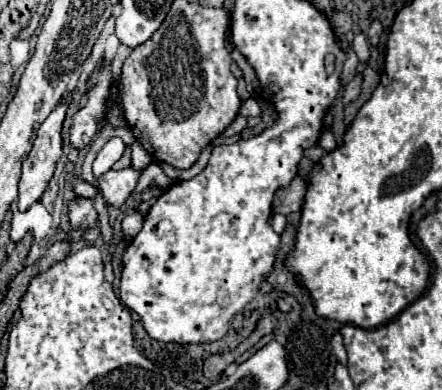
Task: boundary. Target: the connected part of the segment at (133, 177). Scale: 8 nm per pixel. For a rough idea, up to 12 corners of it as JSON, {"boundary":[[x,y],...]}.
{"boundary":[[110,169],[98,179],[104,199],[120,207],[138,183],[136,169]]}

